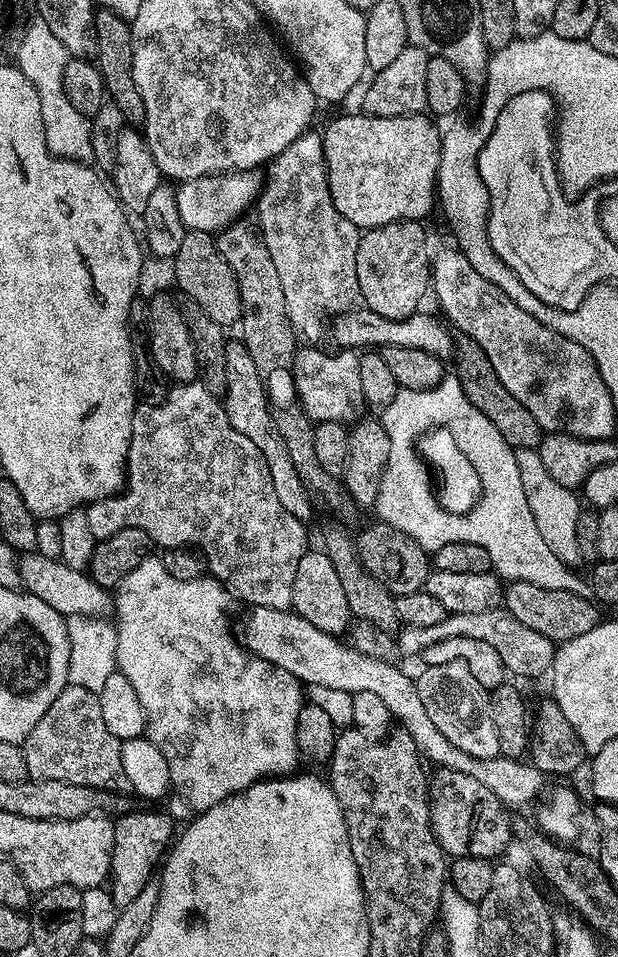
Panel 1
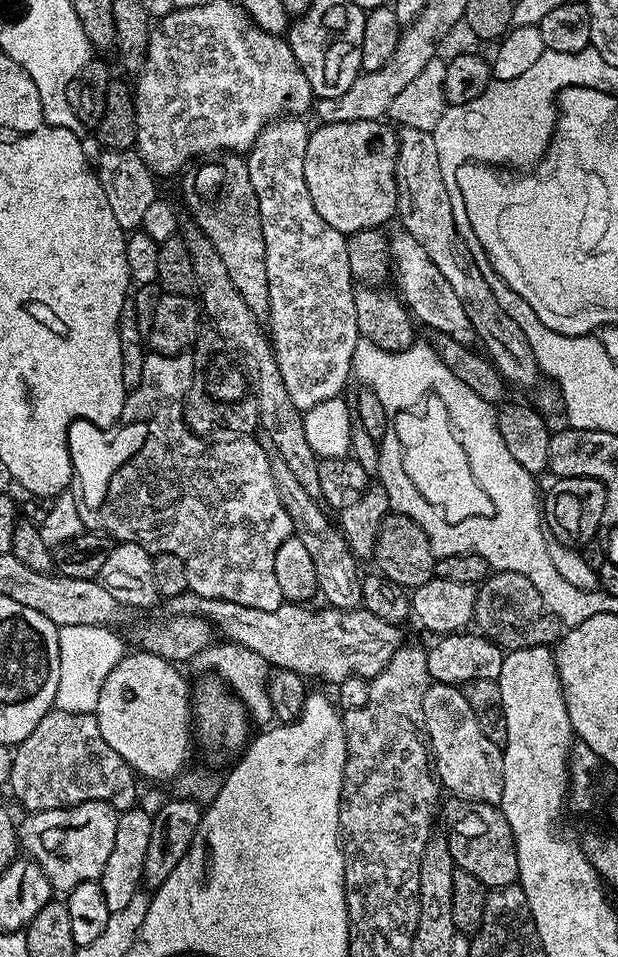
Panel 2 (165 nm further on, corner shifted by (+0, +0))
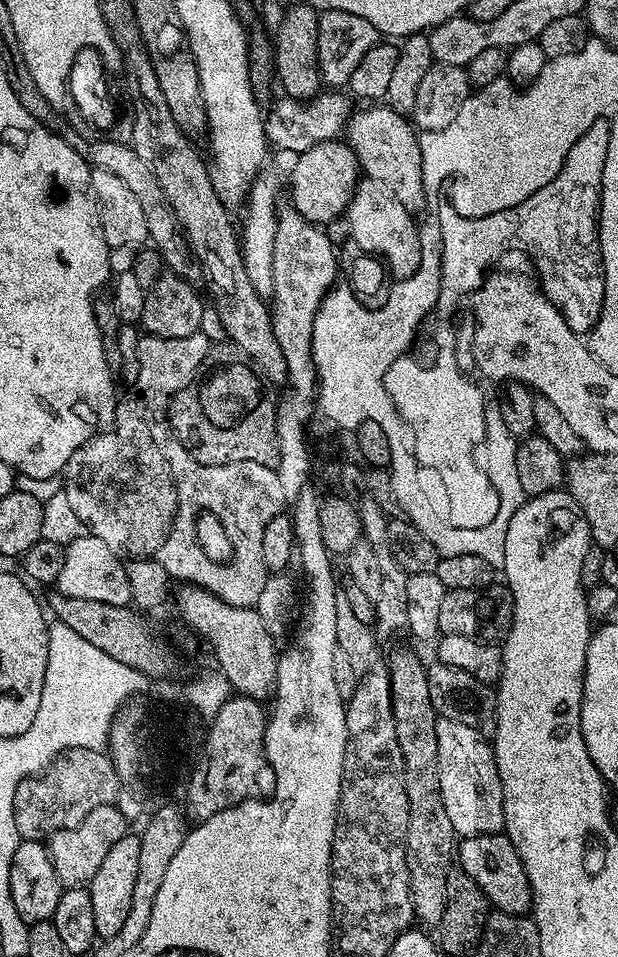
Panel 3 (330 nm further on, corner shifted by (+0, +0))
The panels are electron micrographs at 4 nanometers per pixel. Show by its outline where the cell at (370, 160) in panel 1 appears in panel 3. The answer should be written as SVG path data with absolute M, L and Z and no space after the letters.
M343 139L327 140L321 144L310 146L310 150L299 153L295 157L296 165L292 168L292 204L291 207L302 218L306 218L311 224L325 226L339 216L345 215L348 203L352 200L352 192L362 176L362 169L354 150Z

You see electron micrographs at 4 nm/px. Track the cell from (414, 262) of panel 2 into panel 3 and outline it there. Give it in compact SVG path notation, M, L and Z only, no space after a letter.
M364 178L357 183L355 190L352 192L352 200L348 203L346 216L350 220L351 243L359 248L362 252L371 252L373 256L379 256L383 259L387 271L393 277L403 278L405 276L413 276L420 265L420 239L422 232L416 229L413 213L406 210L406 206L402 206L402 202L398 202L398 198L394 198L394 194L390 194L390 190L386 190L378 182Z

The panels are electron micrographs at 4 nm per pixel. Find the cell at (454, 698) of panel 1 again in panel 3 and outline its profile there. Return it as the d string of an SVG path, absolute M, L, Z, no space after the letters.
M437 715L436 733L442 803L446 805L446 815L450 817L450 826L454 826L457 837L503 833L504 795L493 745L485 737L470 730L470 726L442 715Z

